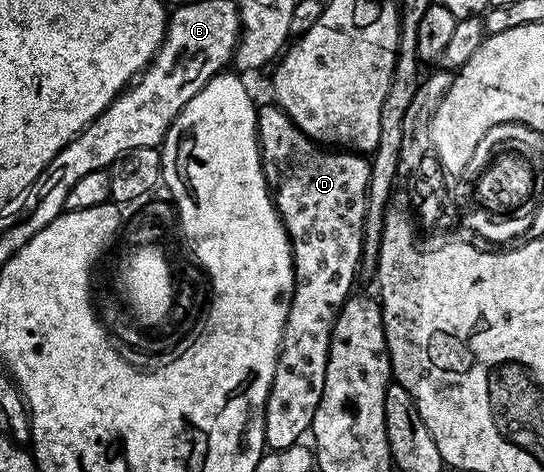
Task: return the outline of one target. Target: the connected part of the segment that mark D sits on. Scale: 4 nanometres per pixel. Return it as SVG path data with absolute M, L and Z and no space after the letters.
M276 103L261 104L257 110L257 147L261 150L261 169L265 175L265 181L269 184L269 190L273 198L273 204L281 216L281 223L285 226L285 233L289 236L289 247L293 250L293 297L289 303L289 313L285 329L281 335L281 353L277 355L277 365L273 381L267 394L265 403L265 442L270 449L286 448L292 444L298 443L301 436L310 431L315 418L315 410L323 398L323 386L327 378L327 362L329 361L329 343L333 337L333 327L337 321L337 315L341 312L345 301L349 299L354 291L353 279L361 268L361 247L363 246L363 226L365 225L365 199L369 189L369 165L370 161L364 155L358 154L352 150L326 150L318 145L316 140L312 140L295 122L291 122L289 115L282 108L277 107Z

